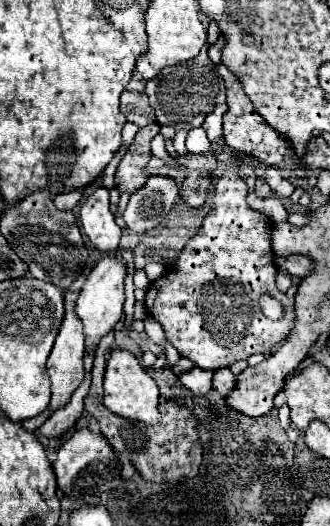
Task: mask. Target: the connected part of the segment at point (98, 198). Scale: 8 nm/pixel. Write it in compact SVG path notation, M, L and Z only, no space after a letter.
M102 186L88 196L86 204L80 206L80 222L84 234L100 252L116 252L120 244L120 226L114 222L114 214L108 208L108 196L108 188Z

